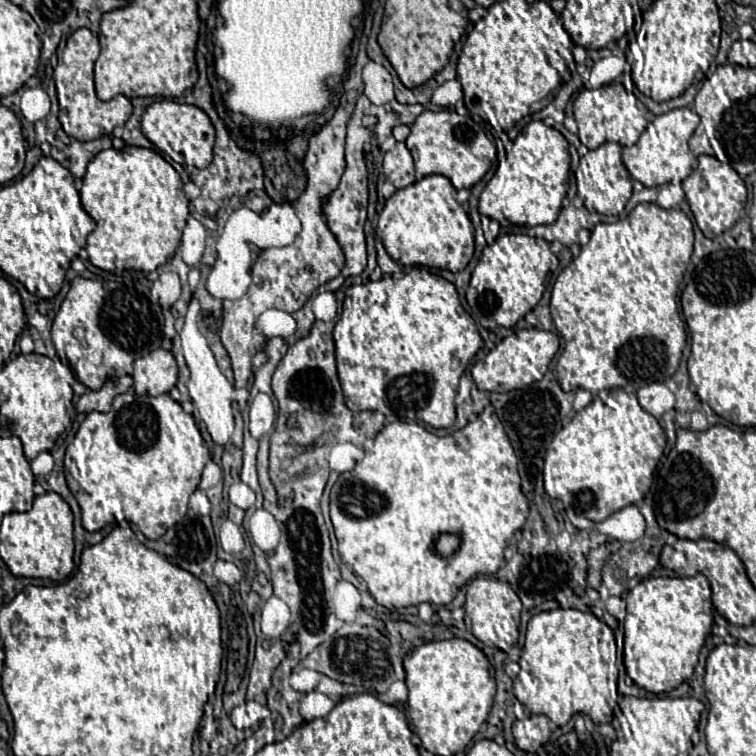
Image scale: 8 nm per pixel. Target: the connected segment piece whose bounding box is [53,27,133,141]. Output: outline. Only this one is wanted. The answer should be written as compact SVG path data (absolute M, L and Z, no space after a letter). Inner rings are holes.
M77 29L69 39L66 47L59 56L57 66L54 68L53 79L55 81L57 99L61 111L59 121L63 125L63 131L69 137L75 137L79 141L91 141L101 135L113 133L115 127L123 127L125 121L132 114L132 104L125 95L113 97L111 101L101 101L95 95L94 65L99 57L99 43L97 35L93 35L89 29Z

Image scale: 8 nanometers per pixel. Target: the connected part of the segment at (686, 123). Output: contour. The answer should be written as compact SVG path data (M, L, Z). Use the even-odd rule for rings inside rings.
M673 109L669 113L657 115L631 147L623 147L623 163L629 169L631 177L641 181L645 187L657 187L665 183L681 183L691 175L697 165L697 157L689 151L687 141L699 125L699 115L691 109Z

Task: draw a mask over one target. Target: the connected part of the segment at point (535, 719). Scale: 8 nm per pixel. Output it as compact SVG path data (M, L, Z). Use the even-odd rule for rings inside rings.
M542 714L532 715L513 723L512 732L516 746L527 753L534 753L551 735L550 720Z

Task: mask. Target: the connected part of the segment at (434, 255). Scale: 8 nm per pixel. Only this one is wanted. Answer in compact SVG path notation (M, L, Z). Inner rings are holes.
M441 175L423 177L421 181L395 191L393 197L387 199L376 227L376 236L387 253L403 265L463 271L473 257L473 223L455 201L455 193L449 179Z

